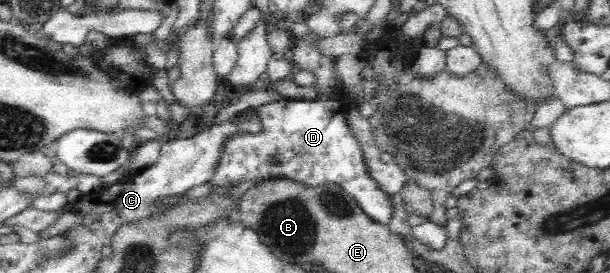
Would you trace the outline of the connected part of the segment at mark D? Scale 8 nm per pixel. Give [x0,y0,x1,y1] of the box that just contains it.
[209,39,395,226]

